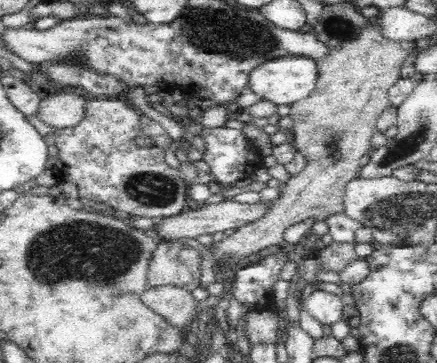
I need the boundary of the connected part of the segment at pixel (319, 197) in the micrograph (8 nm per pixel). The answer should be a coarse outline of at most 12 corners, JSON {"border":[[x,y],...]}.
{"border":[[374,18],[317,63],[290,105],[306,166],[218,258],[280,245],[292,224],[344,214],[378,116],[417,42]]}

